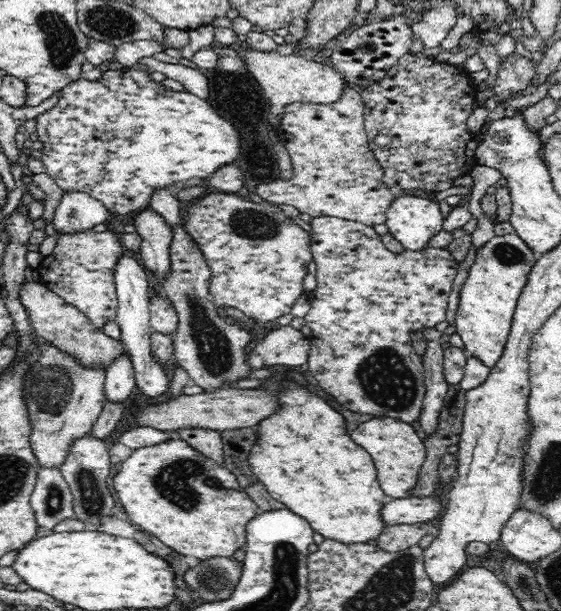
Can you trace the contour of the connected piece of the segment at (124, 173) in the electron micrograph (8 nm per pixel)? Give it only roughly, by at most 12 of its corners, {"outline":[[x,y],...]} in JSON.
{"outline":[[140,69],[37,115],[45,172],[120,218],[236,163],[207,100]]}

